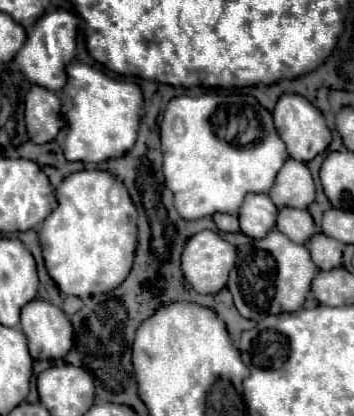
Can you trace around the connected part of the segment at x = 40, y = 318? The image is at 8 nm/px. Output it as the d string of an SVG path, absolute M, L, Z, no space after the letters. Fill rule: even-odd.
M48 301L26 303L20 325L34 359L62 359L72 347L72 323L60 307Z

